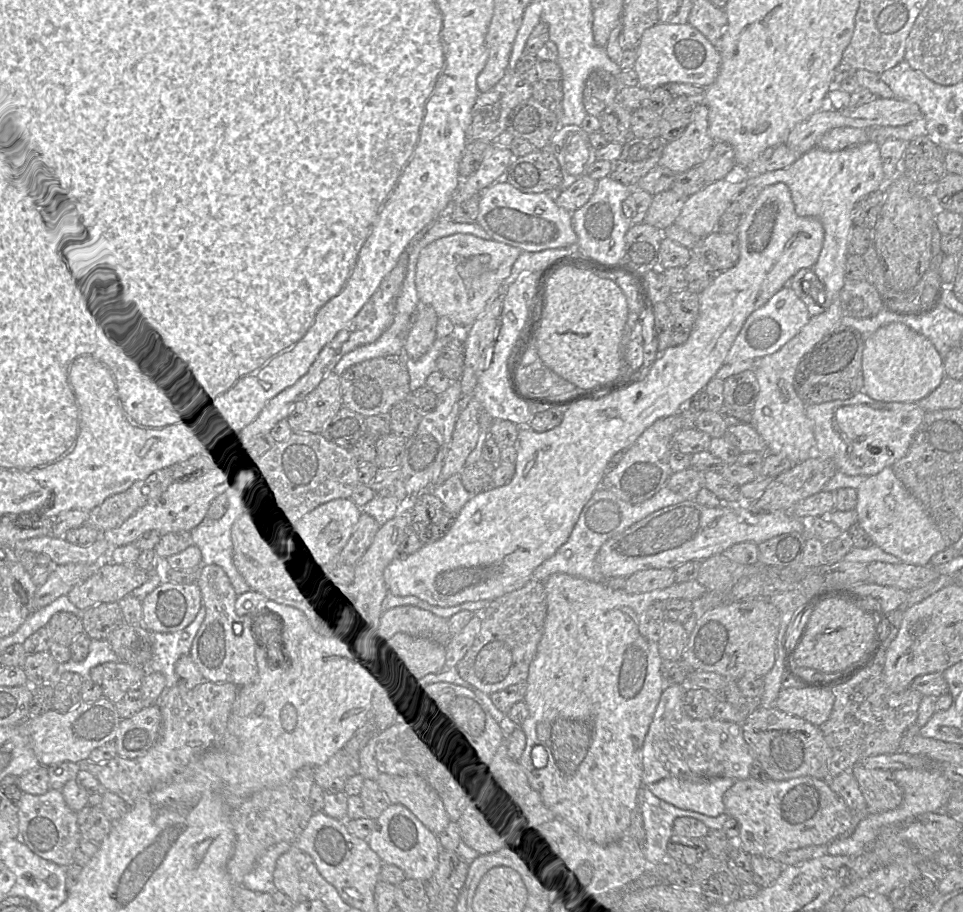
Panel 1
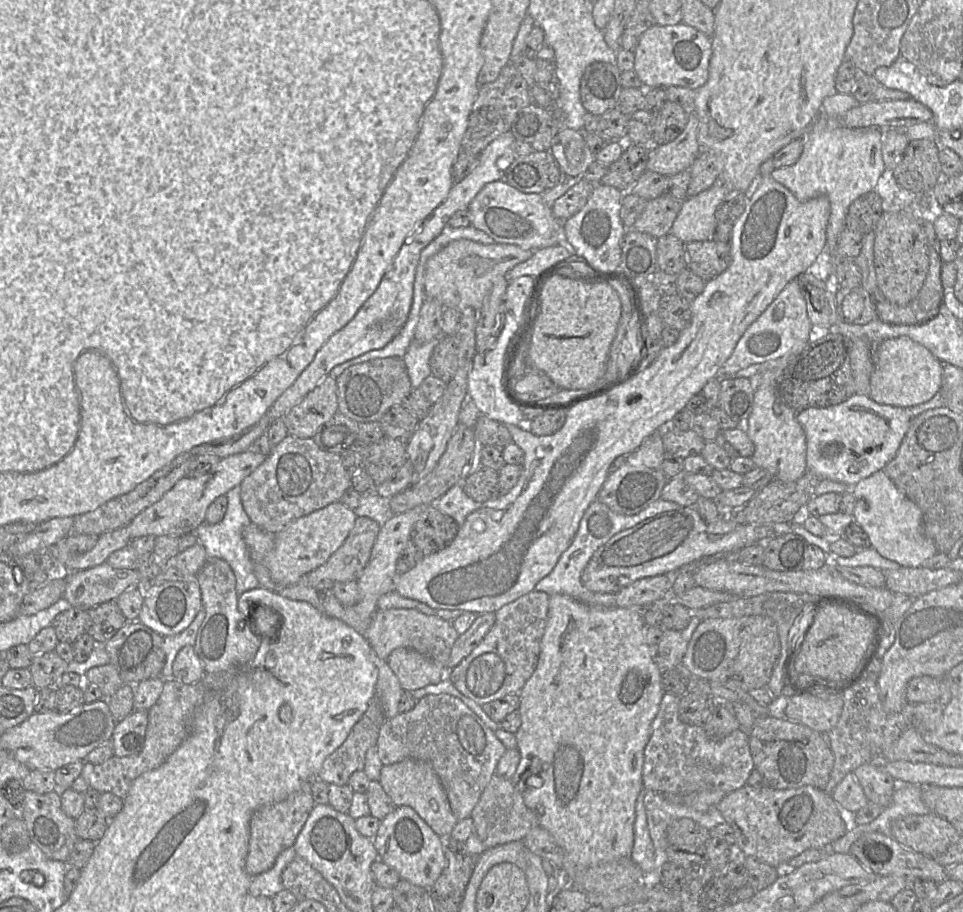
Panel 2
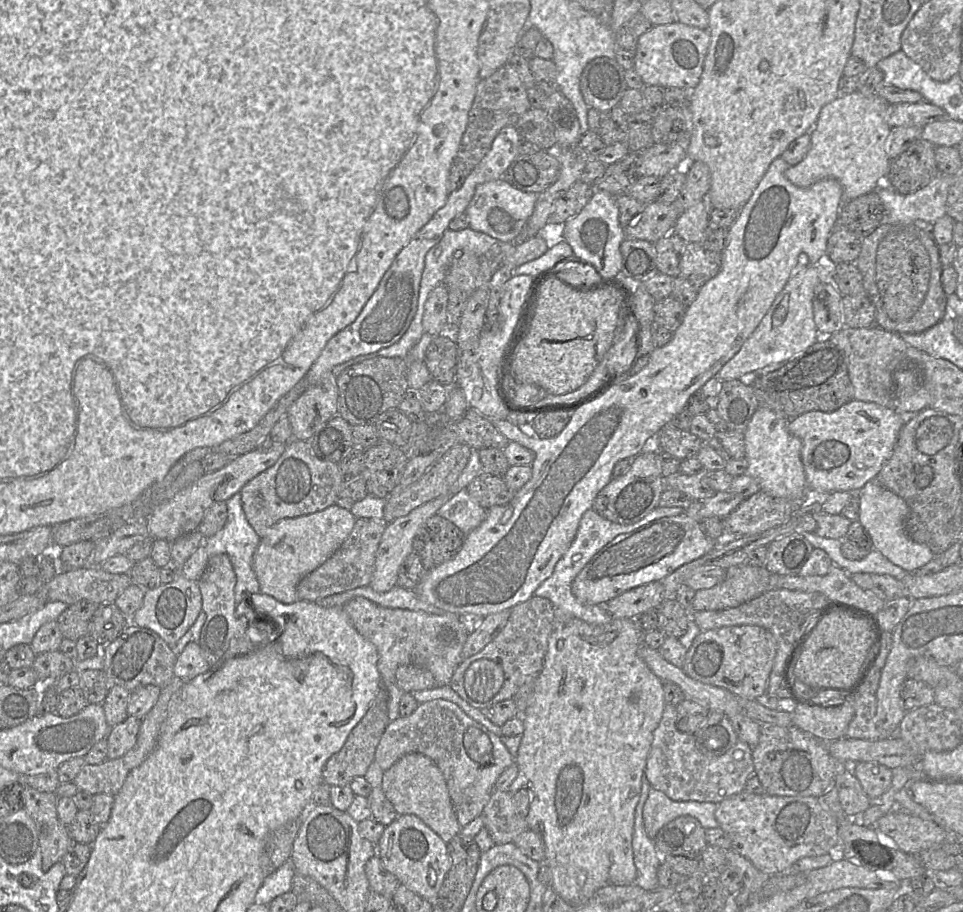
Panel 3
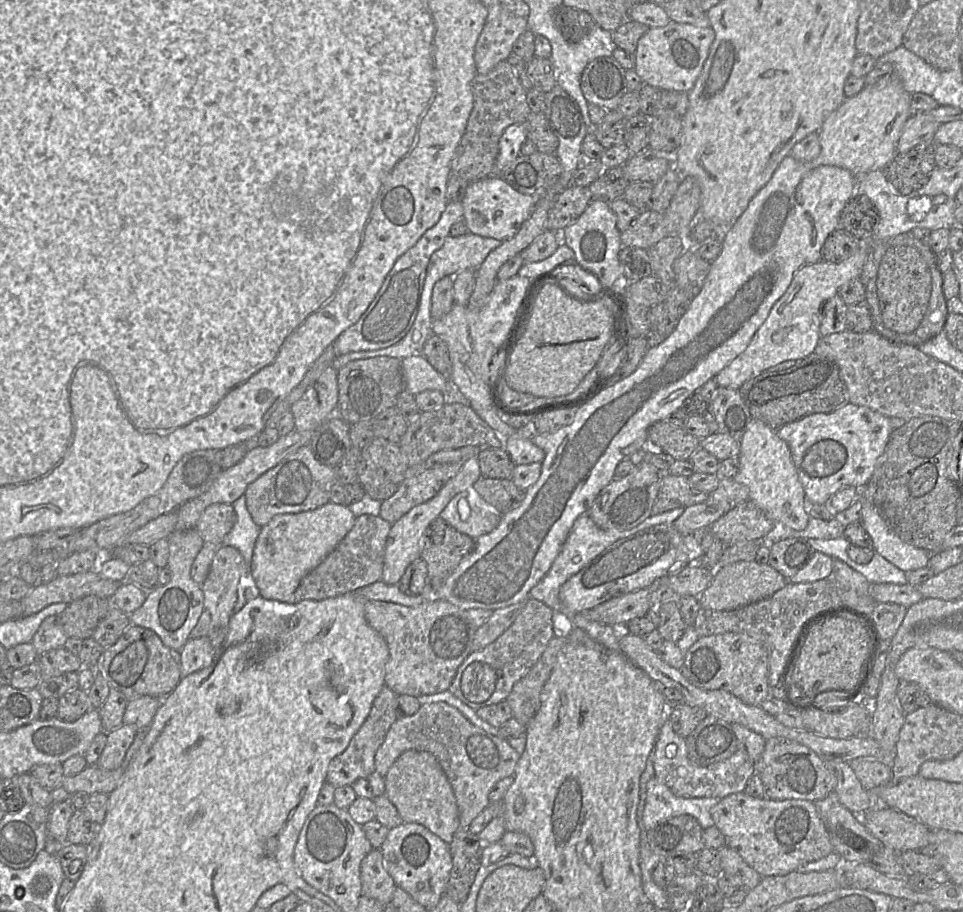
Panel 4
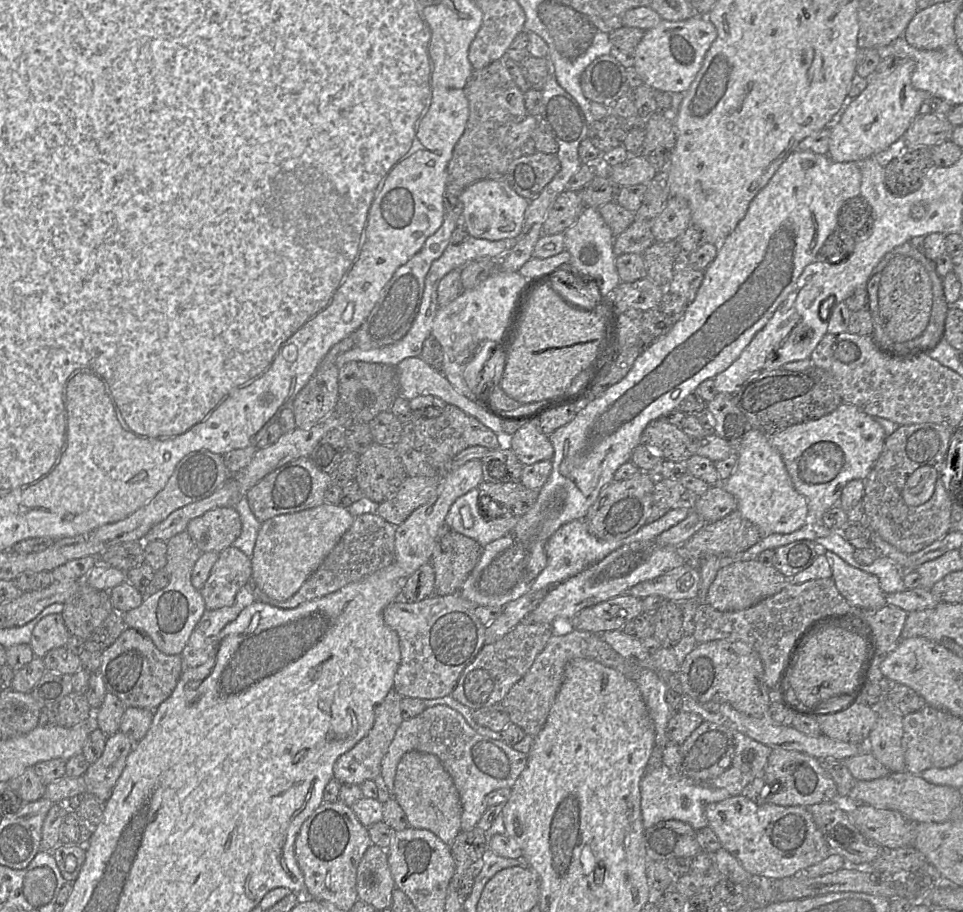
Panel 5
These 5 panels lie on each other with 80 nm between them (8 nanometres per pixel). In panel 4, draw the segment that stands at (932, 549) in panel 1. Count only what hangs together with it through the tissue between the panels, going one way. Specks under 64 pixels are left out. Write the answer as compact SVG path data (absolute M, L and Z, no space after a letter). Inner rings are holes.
M863 498L861 524L872 538L874 551L897 568L910 572L927 566L931 554L902 541L877 509Z

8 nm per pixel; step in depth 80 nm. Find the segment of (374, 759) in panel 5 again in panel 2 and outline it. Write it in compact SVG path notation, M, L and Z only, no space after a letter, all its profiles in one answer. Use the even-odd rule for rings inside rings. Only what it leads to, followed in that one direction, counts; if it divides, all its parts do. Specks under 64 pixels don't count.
M373 697L343 744L324 760L318 780L327 784L348 785L354 772L364 770L366 752L376 746L380 728L386 720L381 701Z

